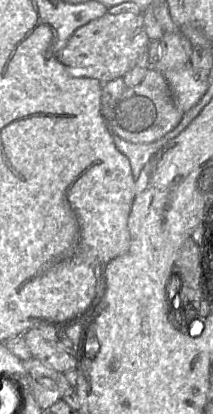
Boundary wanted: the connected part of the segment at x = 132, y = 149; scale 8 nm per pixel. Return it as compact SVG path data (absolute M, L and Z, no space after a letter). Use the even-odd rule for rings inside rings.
M110 128L109 133L117 149L129 159L131 171L135 180L139 177L143 167L150 158L172 138L172 131L170 131L155 142L136 144L124 140Z

